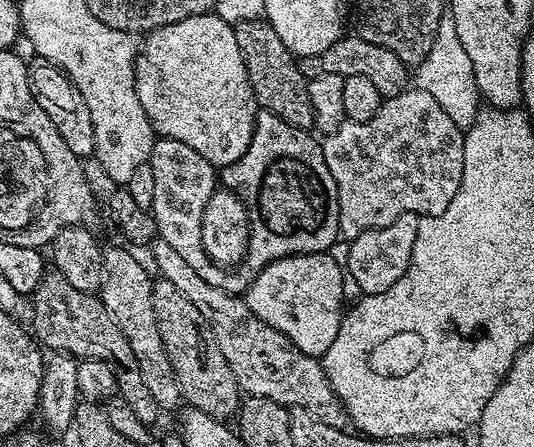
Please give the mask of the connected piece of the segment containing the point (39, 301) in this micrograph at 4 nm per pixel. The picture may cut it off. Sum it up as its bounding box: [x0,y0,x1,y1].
[33,270,161,425]

